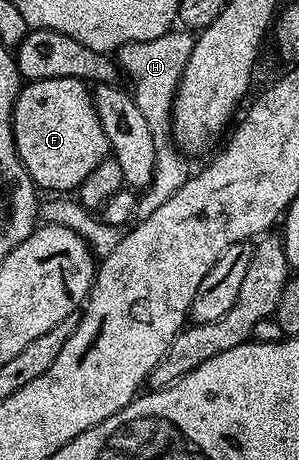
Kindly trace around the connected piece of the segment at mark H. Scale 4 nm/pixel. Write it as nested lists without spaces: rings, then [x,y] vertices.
[[[174,29],[163,37],[155,37],[151,41],[139,41],[123,45],[116,52],[115,59],[120,70],[129,78],[128,86],[135,105],[143,113],[151,136],[154,138],[155,172],[145,192],[138,198],[132,220],[141,222],[151,217],[157,209],[169,201],[186,184],[191,174],[188,158],[173,142],[173,98],[177,92],[179,81],[183,77],[183,69],[187,69],[187,59],[191,57],[194,36],[184,29]]]

